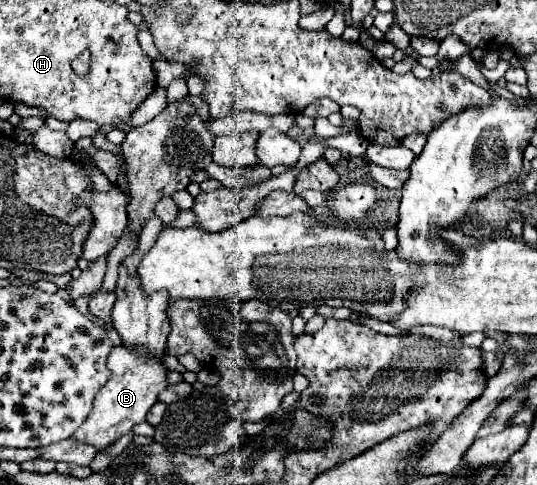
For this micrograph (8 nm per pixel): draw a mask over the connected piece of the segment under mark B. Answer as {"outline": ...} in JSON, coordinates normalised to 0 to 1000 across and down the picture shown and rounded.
{"outline":[[[220,711],[205,724],[201,757],[209,773],[175,823],[175,847],[164,856],[160,872],[153,872],[153,880],[145,880],[145,889],[134,897],[134,905],[175,918],[182,930],[209,918],[220,901],[242,893],[253,872],[264,872],[272,864],[272,852],[294,827],[298,806],[313,798],[317,769],[302,740],[261,732],[250,715],[238,711]]]}

